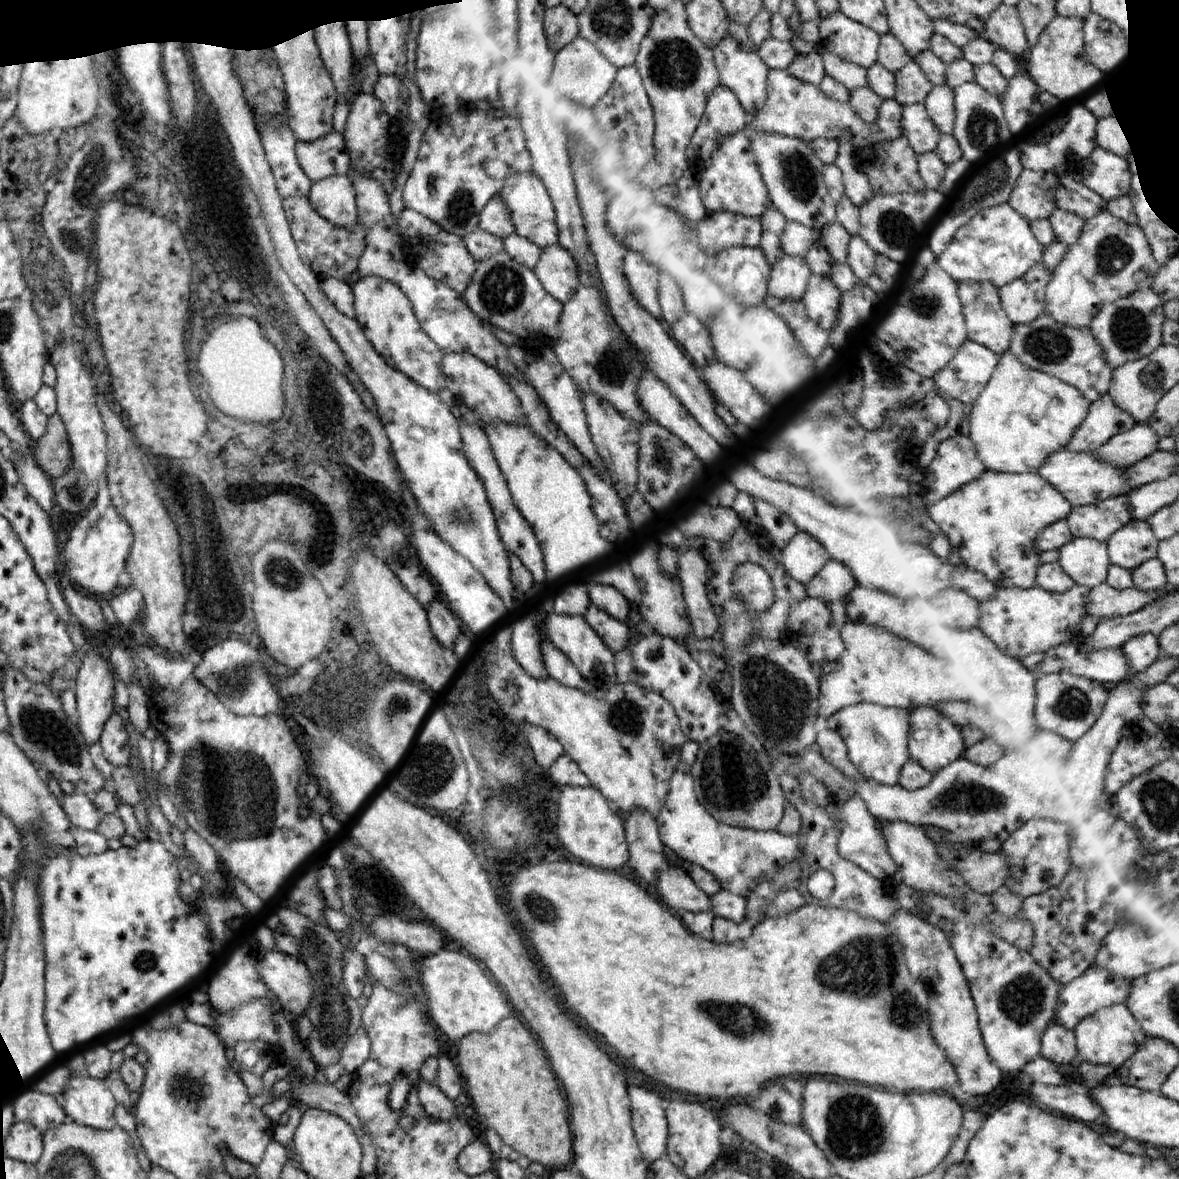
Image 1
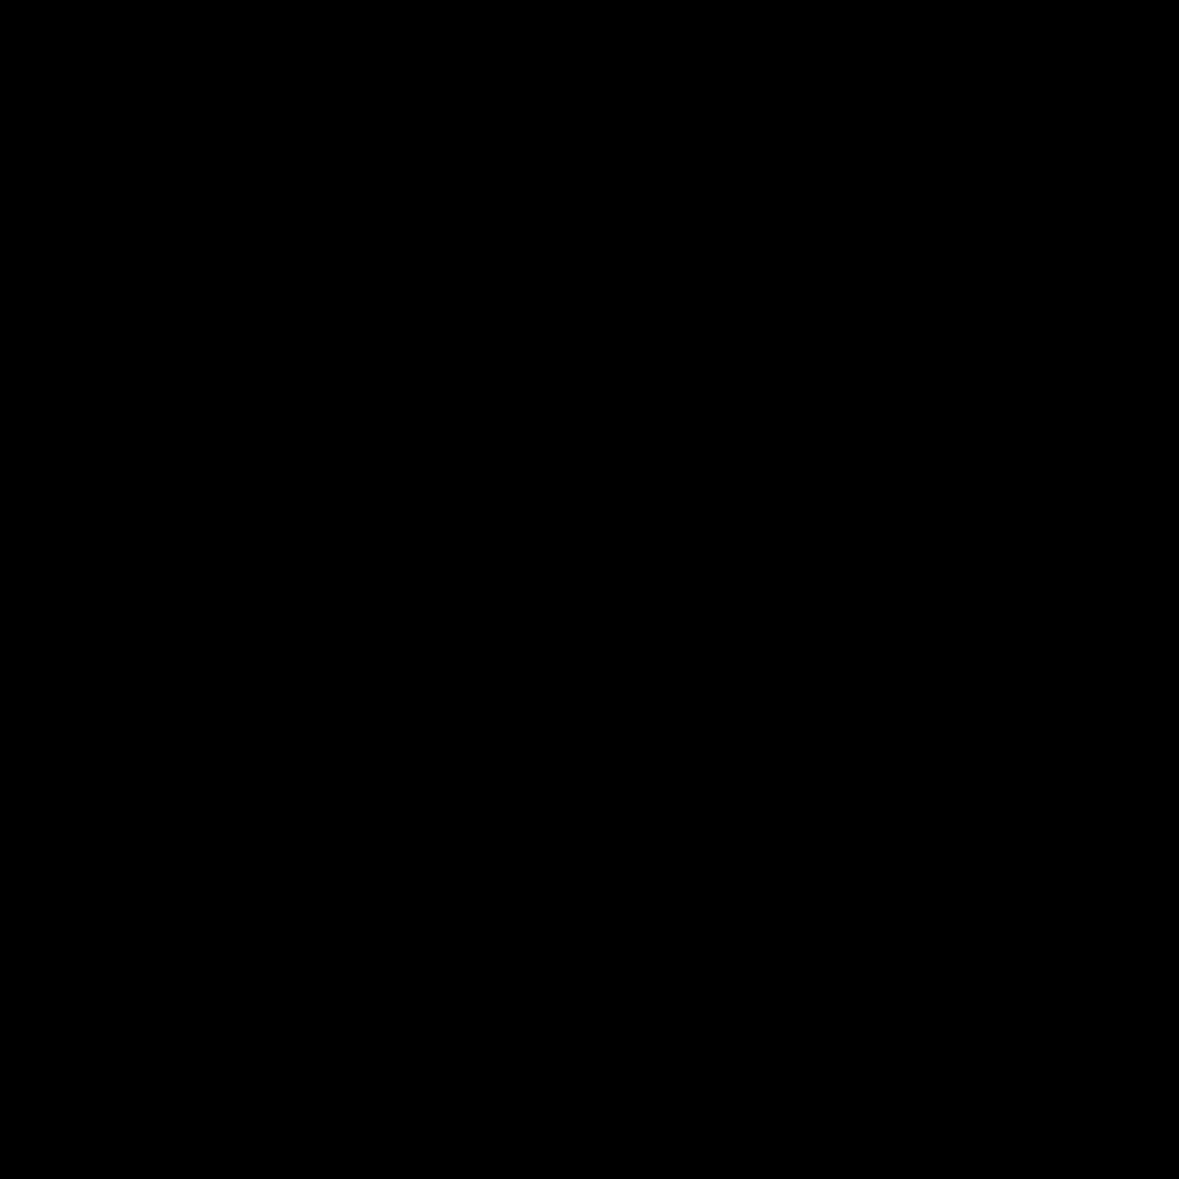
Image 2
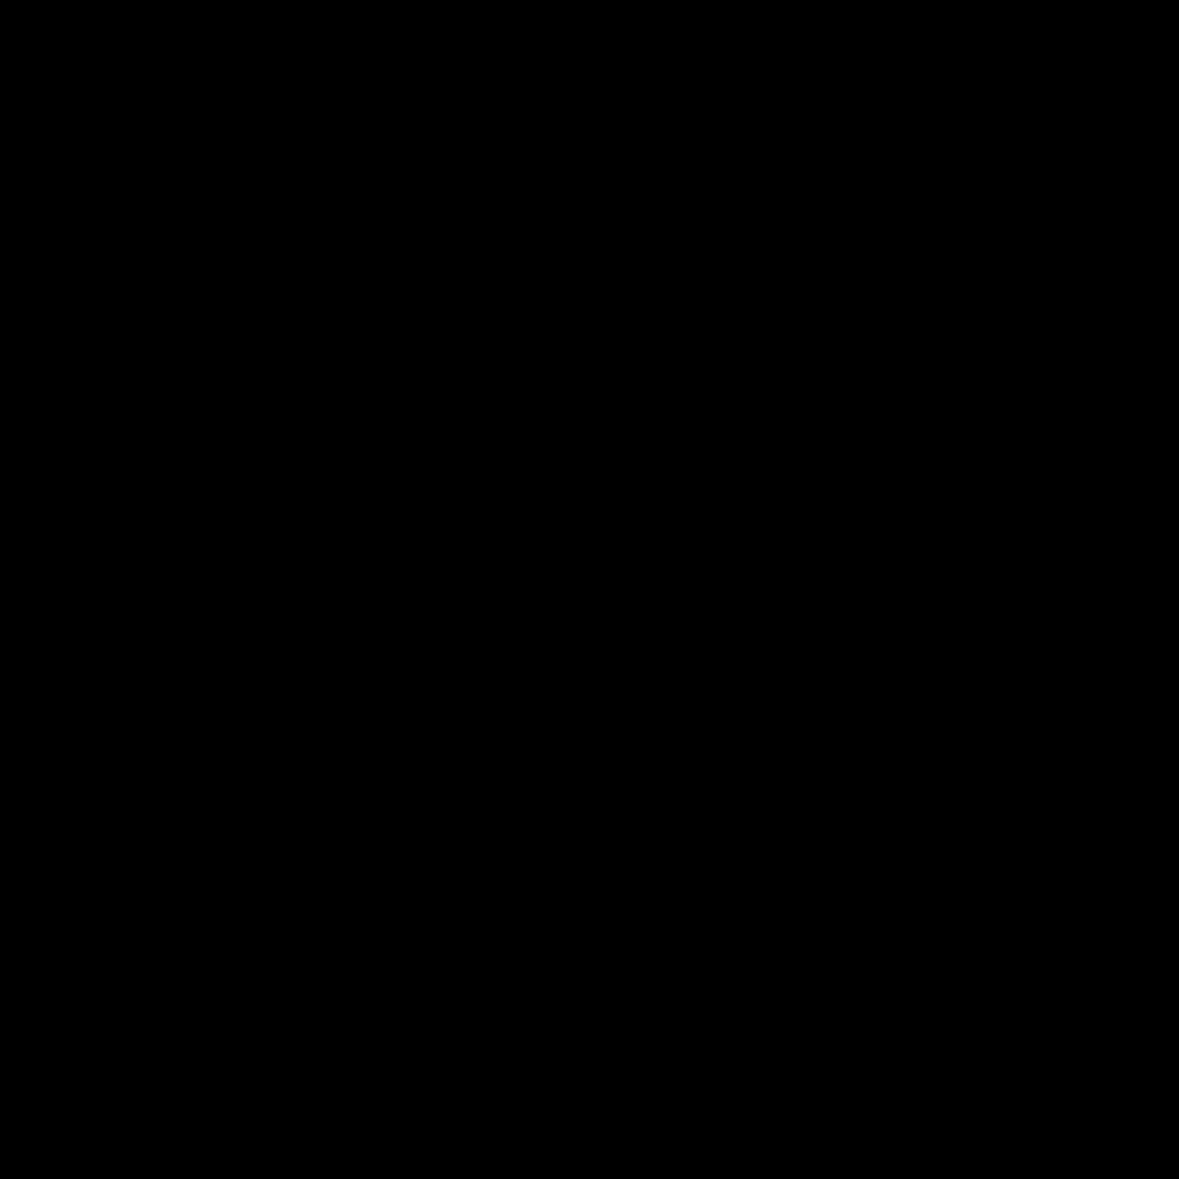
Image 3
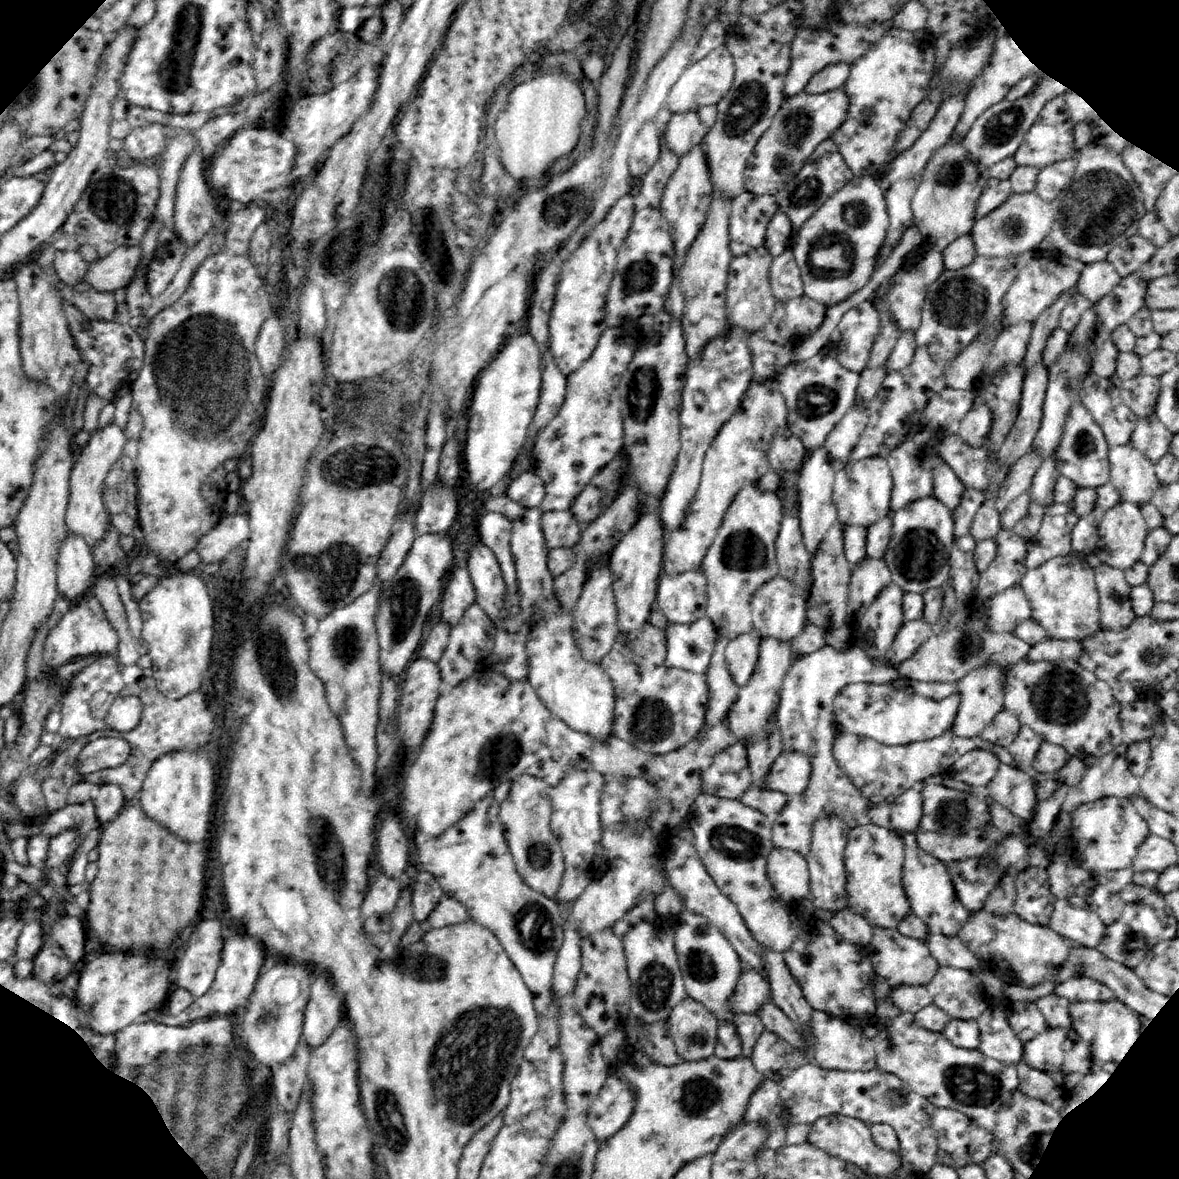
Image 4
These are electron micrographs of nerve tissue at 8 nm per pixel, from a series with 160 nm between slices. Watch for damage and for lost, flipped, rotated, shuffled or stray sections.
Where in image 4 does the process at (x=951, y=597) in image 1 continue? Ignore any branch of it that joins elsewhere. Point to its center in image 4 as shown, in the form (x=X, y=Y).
(x=788, y=871)

